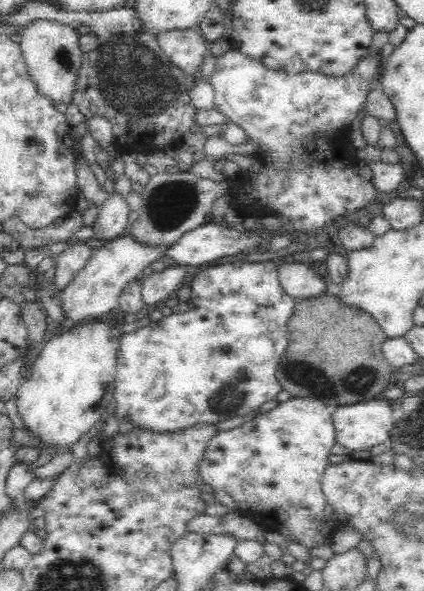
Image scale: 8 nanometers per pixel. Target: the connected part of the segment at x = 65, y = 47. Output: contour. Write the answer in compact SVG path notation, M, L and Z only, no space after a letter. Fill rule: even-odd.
M49 19L33 21L20 31L22 41L19 43L21 53L25 58L26 67L29 68L30 78L43 96L48 96L53 103L73 103L76 80L81 68L83 52L79 44L80 35L76 27L66 27L64 24Z

